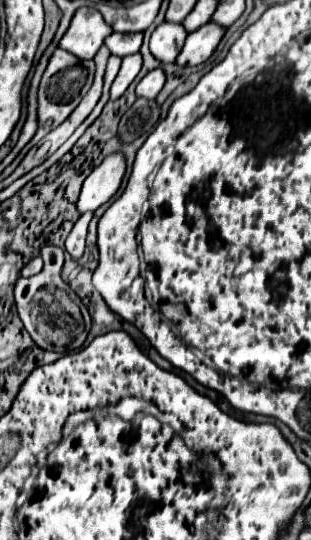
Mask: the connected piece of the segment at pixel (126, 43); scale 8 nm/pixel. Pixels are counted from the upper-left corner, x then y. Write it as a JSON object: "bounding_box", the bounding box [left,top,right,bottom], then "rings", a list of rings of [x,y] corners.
{"bounding_box":[105,32,143,58],"rings":[[[113,32],[111,36],[107,36],[105,46],[109,48],[109,52],[113,56],[121,56],[123,58],[123,56],[139,52],[141,42],[143,42],[143,34],[141,32],[137,32],[137,34],[119,34],[119,32]]]}

